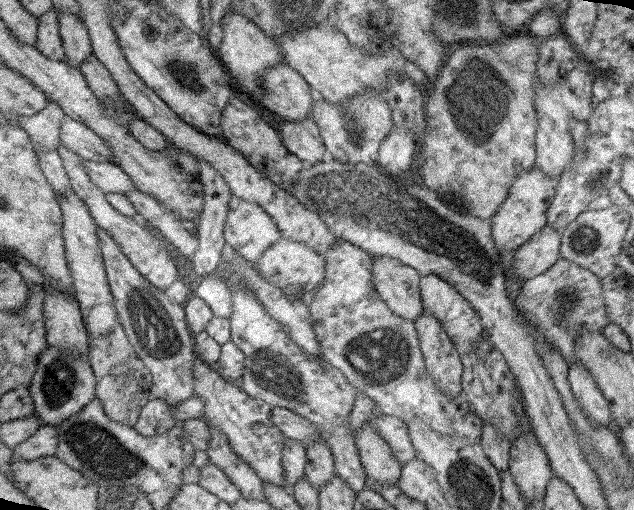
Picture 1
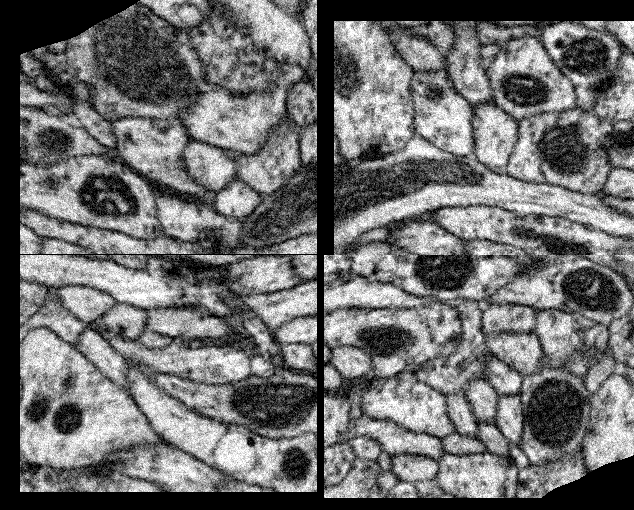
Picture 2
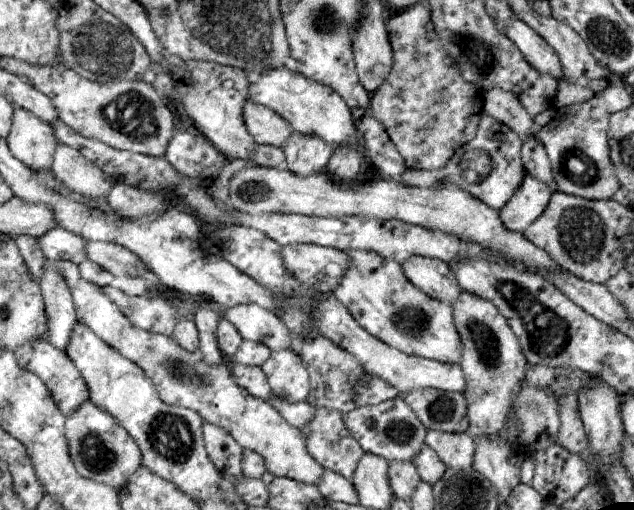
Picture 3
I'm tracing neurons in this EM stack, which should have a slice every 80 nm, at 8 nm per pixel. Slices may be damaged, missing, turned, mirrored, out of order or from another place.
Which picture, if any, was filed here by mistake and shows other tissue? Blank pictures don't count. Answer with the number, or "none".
none

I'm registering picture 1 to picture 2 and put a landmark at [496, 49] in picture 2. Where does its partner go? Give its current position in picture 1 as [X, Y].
[603, 203]

